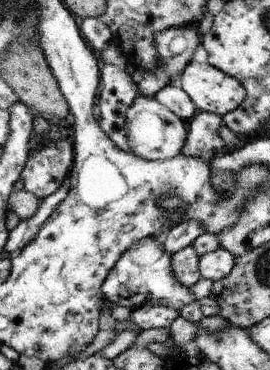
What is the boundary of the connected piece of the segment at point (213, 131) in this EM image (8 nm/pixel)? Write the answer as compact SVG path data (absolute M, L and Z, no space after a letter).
M197 110L193 119L187 123L188 137L181 154L202 159L208 165L214 157L224 155L227 146L219 134L223 120L224 117L219 115Z

